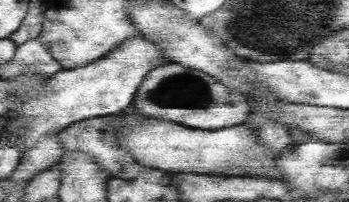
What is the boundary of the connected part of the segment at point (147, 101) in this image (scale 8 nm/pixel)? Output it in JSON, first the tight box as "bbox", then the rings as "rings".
{"bbox":[134,62,250,128],"rings":[[[168,62],[156,70],[152,70],[146,80],[142,82],[140,90],[136,92],[134,106],[136,110],[148,114],[152,120],[162,120],[162,122],[174,122],[182,126],[192,126],[192,128],[224,128],[224,126],[234,126],[242,124],[246,120],[250,106],[246,102],[234,102],[234,94],[230,88],[214,80],[214,76],[178,66],[174,62]]]}

